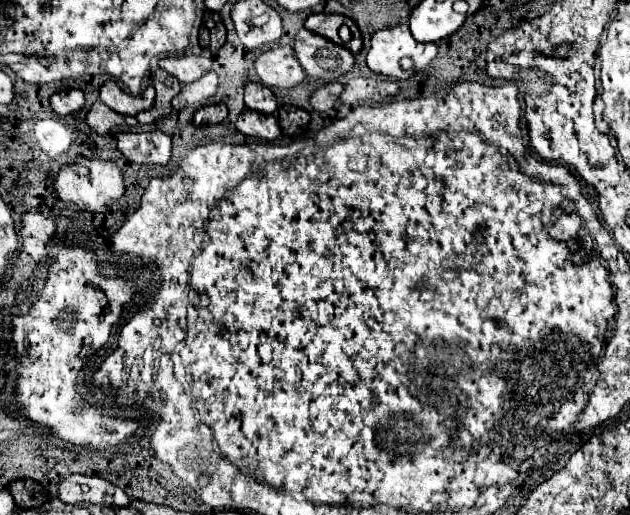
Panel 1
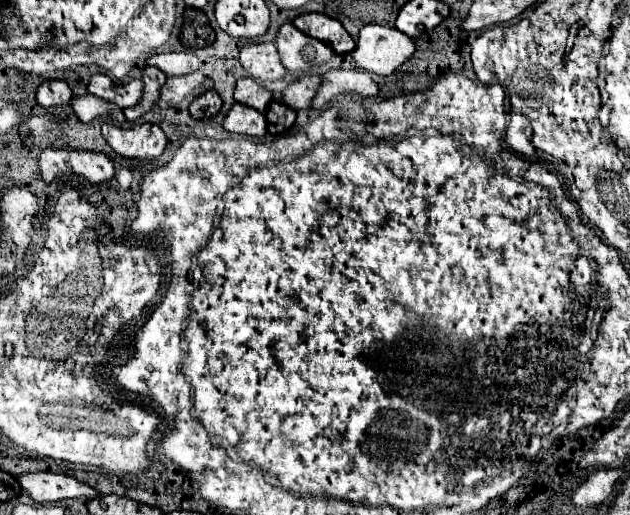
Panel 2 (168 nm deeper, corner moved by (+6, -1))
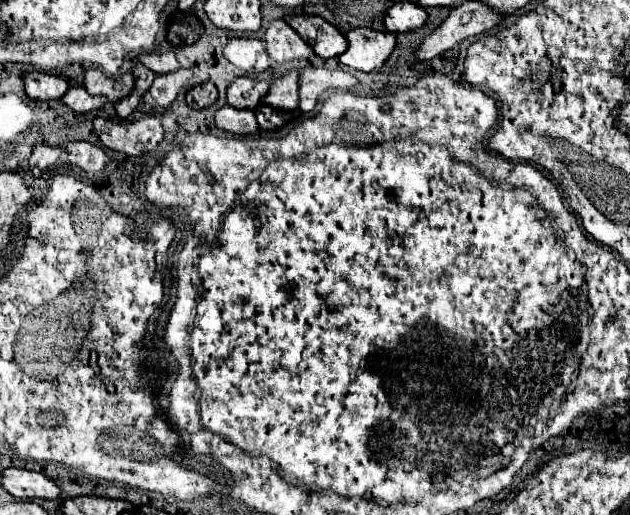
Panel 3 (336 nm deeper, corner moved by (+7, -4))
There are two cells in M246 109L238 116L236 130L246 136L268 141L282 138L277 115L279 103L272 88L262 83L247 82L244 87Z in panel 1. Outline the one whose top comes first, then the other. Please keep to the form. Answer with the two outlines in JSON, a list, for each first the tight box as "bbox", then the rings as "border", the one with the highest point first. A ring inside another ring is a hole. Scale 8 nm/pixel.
[{"bbox":[244,82,279,114],"border":[[[257,82],[245,84],[244,103],[246,109],[263,112],[263,114],[277,113],[279,107],[278,98],[273,89]]]},{"bbox":[235,109,283,141],"border":[[[244,109],[235,126],[241,134],[263,140],[276,141],[283,136],[277,113],[263,114]]]}]

